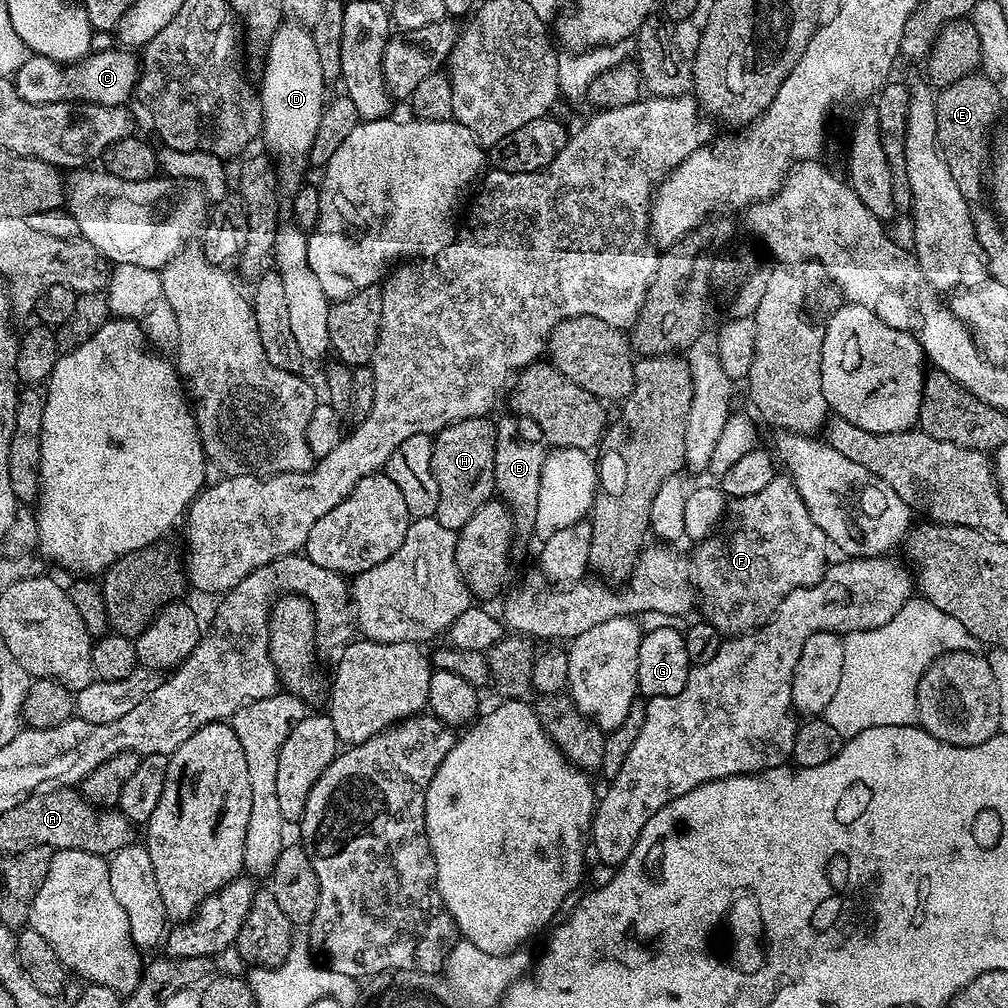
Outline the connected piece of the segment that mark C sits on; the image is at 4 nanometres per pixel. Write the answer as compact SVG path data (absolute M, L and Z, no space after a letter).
M119 47L112 48L109 52L96 52L84 57L83 60L75 63L63 65L48 56L29 55L29 60L21 59L18 67L14 72L14 85L16 93L26 102L31 104L55 104L57 102L83 102L85 104L101 104L102 106L118 106L119 104L127 105L128 95L135 93L138 88L138 77L142 71L131 51L121 50Z

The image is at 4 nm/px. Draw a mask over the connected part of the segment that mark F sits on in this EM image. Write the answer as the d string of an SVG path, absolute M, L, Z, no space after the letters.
M777 474L770 482L770 486L766 486L758 494L750 494L746 498L738 498L732 500L727 505L726 511L722 516L722 523L718 530L713 531L712 535L706 540L701 540L695 545L696 548L690 555L690 575L698 593L698 604L704 607L703 619L708 621L725 637L731 638L740 636L743 632L753 632L755 628L759 628L762 624L767 624L772 616L778 610L778 606L786 598L786 594L790 594L799 588L805 588L811 584L818 583L824 576L830 563L830 541L828 535L820 528L820 521L811 516L810 510L806 508L806 502L802 500L802 494L798 494L798 490L794 486L794 482L787 475Z

